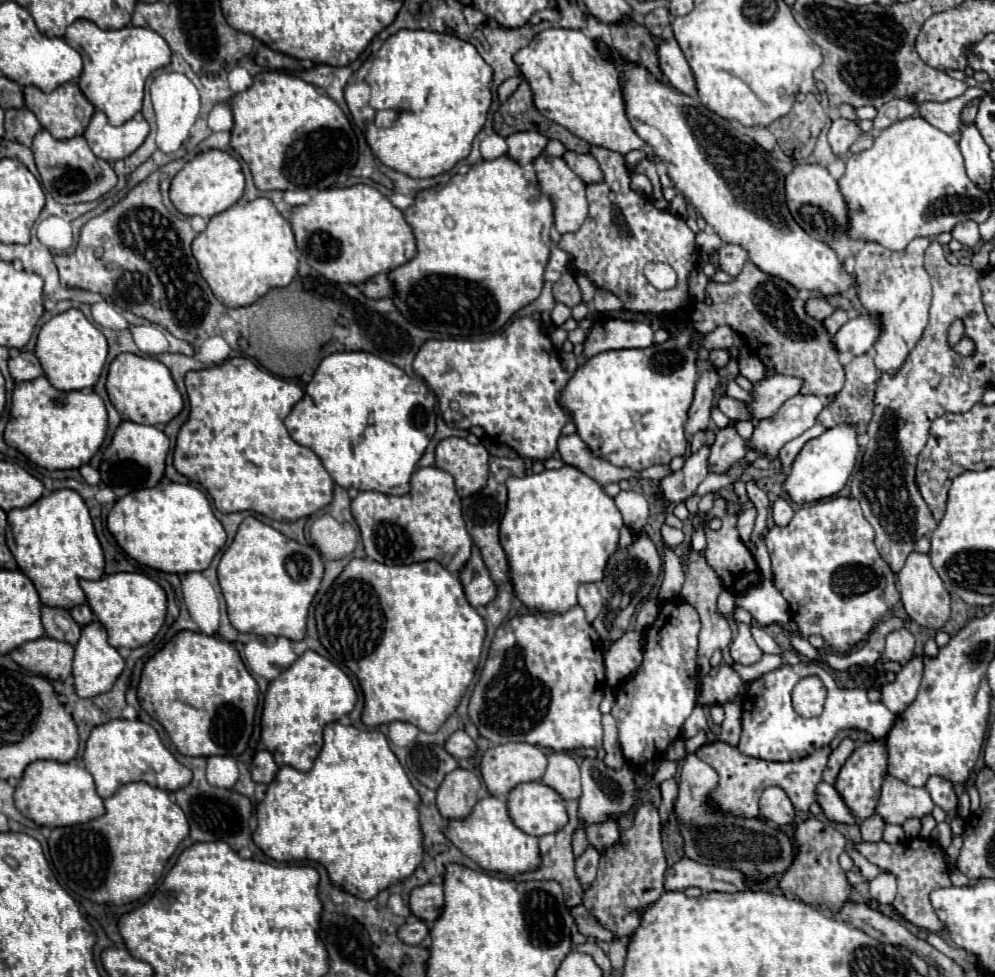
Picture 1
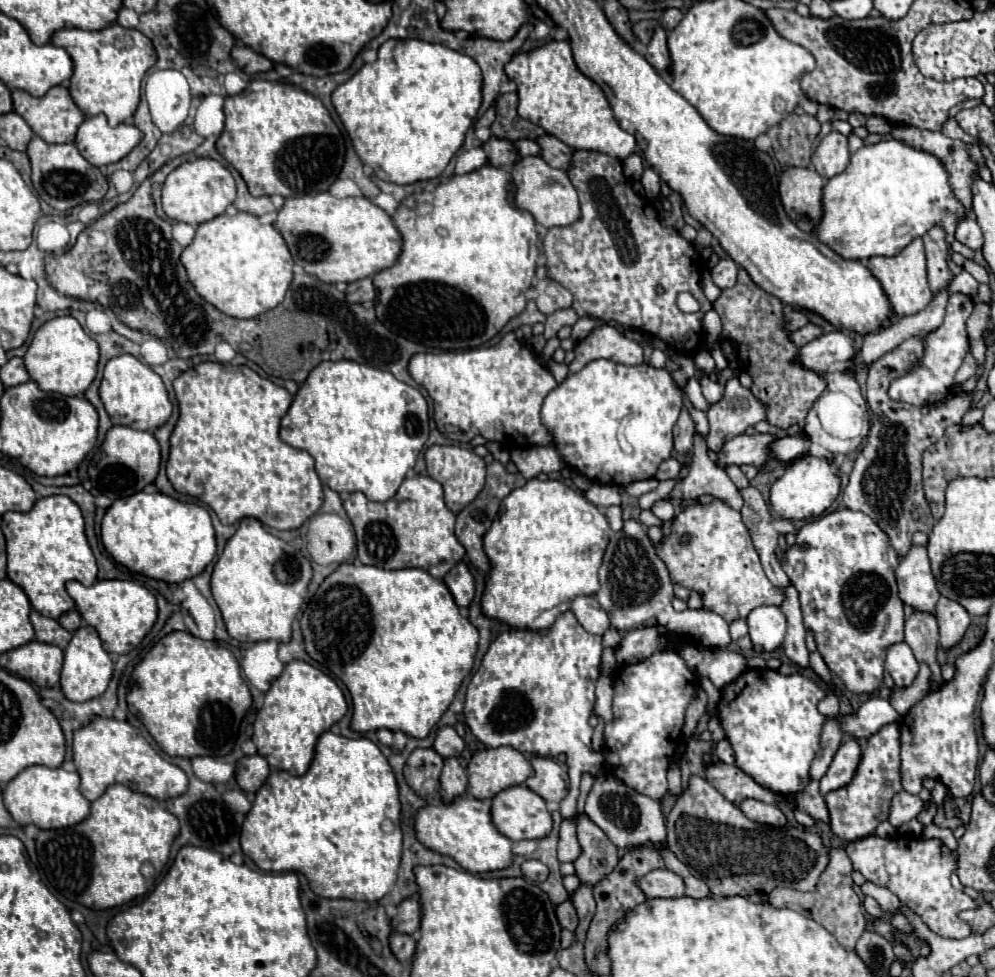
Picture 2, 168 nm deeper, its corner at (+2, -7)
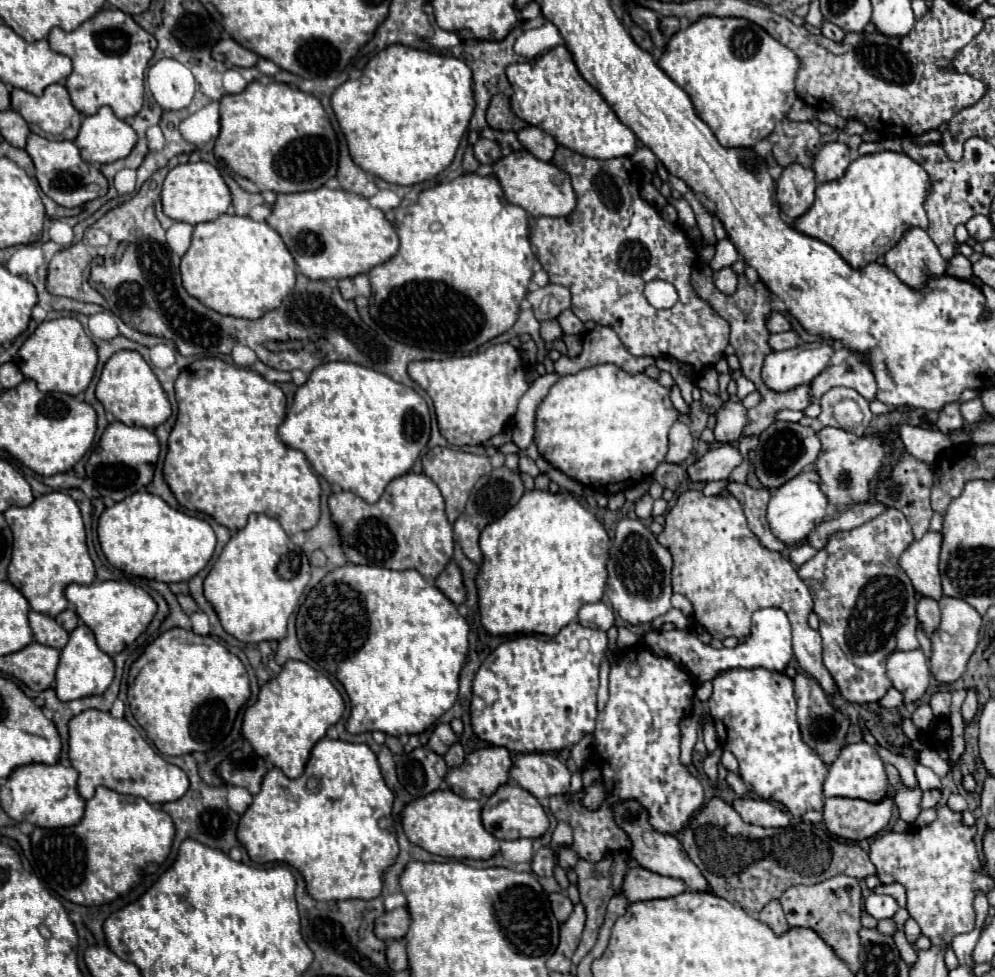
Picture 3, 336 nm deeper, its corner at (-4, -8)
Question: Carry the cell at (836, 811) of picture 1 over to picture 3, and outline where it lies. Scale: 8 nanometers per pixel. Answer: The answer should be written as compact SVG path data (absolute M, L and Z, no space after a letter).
M728 669L718 673L712 679L712 697L708 699L710 715L716 725L718 743L722 749L728 749L734 753L734 757L740 763L740 777L744 783L752 787L752 791L762 799L774 799L782 803L792 815L802 817L806 811L816 809L822 811L824 807L824 795L822 795L822 781L828 773L826 765L820 761L820 757L800 739L800 729L796 721L796 699L794 699L794 687L792 679L778 671L768 669Z

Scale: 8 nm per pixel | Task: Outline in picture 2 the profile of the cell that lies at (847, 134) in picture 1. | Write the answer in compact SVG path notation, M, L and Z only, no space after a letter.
M832 130L828 136L824 136L812 156L812 164L814 164L816 172L822 174L822 178L832 178L832 176L840 174L842 170L846 170L846 166L850 164L848 136L836 132L836 130Z

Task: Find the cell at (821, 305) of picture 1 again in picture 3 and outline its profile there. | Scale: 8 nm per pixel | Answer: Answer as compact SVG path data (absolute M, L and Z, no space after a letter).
M772 311L766 319L766 327L770 333L782 333L782 331L790 331L790 323L786 321L786 317L782 313Z

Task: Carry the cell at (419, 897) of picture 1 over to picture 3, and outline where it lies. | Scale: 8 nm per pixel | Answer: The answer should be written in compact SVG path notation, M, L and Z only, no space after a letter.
M406 907L386 911L382 917L374 921L374 933L378 939L404 939L408 933L410 925L410 915Z

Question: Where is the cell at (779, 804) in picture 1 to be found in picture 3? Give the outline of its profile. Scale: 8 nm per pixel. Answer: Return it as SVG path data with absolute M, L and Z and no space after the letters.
M734 799L732 803L734 811L752 825L760 825L760 827L786 827L790 823L790 817L786 811L774 807L772 803L764 801L764 799Z

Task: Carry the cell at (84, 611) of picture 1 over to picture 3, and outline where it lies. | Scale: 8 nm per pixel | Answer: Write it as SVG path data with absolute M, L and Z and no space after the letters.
M66 609L66 611L62 611L62 613L56 617L56 623L70 633L70 631L78 625L78 617L76 617L76 613L74 613L72 609Z

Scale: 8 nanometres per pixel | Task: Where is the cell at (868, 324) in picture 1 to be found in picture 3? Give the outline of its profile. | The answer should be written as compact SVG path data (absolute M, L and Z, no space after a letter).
M798 343L786 351L772 351L764 359L762 379L776 391L792 391L800 385L808 385L820 371L826 369L834 349L826 343Z

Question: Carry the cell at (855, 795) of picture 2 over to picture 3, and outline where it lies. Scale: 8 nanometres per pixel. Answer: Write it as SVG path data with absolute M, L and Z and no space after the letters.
M830 797L824 801L824 823L828 831L850 841L874 837L888 825L890 815L890 797L882 803L868 803L844 797Z

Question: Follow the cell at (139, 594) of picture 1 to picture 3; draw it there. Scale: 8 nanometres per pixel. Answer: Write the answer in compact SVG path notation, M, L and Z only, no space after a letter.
M96 581L92 585L68 585L64 589L66 599L74 605L76 615L88 625L96 637L98 647L108 653L116 655L126 645L136 641L136 637L148 627L156 613L154 599L134 583L128 581Z

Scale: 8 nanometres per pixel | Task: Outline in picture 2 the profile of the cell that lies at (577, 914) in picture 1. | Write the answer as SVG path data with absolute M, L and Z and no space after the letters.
M570 900L562 902L562 904L558 906L556 914L558 914L558 920L560 920L562 928L566 928L566 930L570 930L570 932L576 930L576 926L578 926L578 916L576 916L576 910L574 910L574 906L572 906Z

